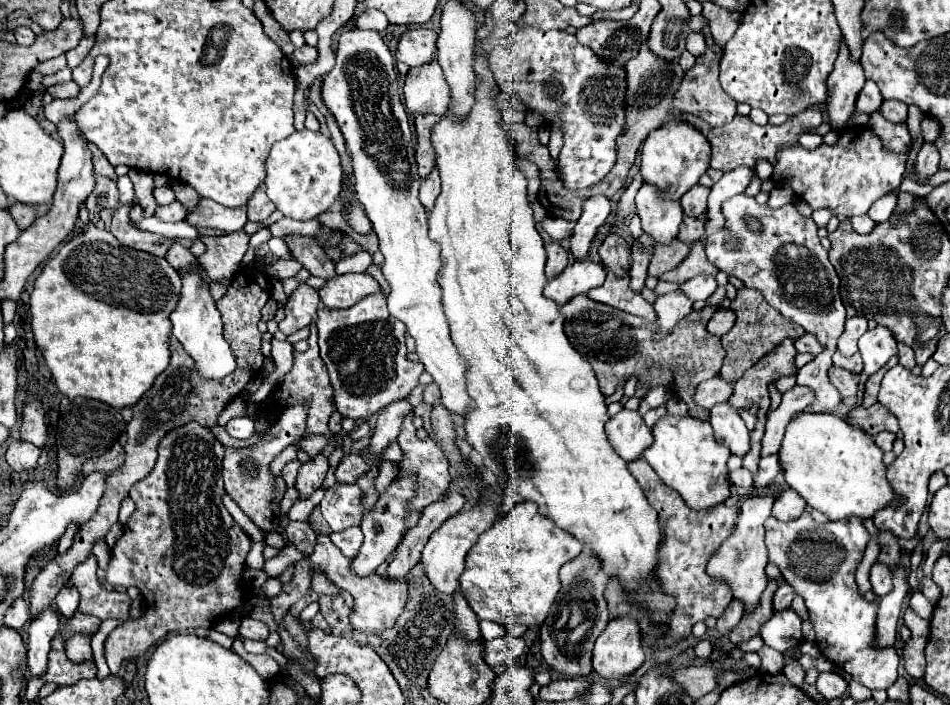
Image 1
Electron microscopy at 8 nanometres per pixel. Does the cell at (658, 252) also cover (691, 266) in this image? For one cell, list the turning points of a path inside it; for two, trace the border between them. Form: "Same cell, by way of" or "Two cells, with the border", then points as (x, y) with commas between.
Two cells, with the border (659, 279), (660, 276), (663, 276), (666, 272), (672, 271), (673, 269), (675, 269), (675, 267), (678, 267), (690, 255), (692, 244)

